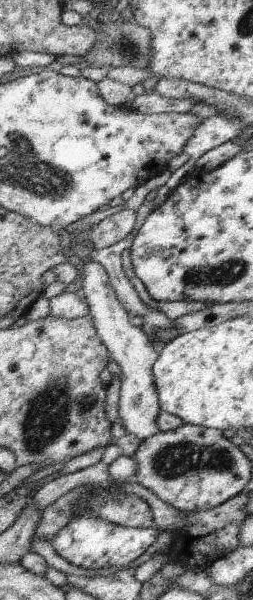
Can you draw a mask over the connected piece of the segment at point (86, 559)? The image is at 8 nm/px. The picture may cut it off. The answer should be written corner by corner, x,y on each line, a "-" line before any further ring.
73,517
50,542
55,552
71,565
99,570
135,561
155,543
159,533
160,530
155,527
129,528
113,525
113,523
97,519
97,517

